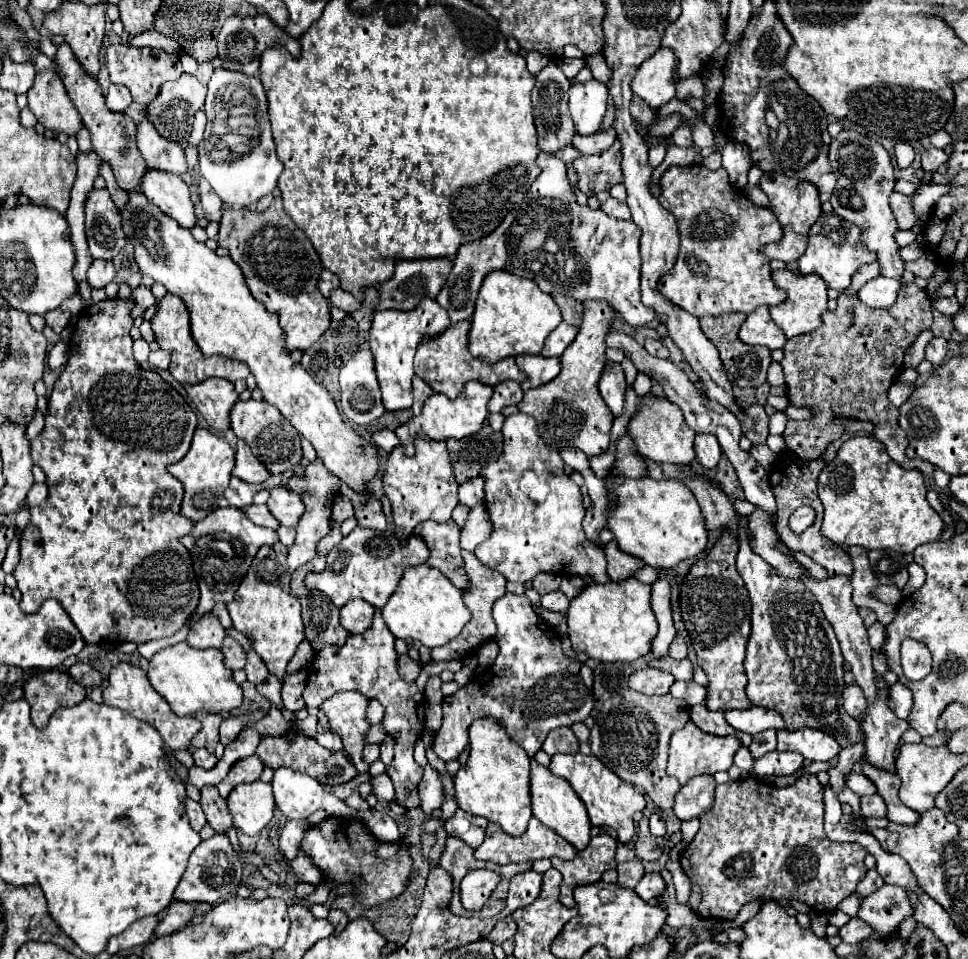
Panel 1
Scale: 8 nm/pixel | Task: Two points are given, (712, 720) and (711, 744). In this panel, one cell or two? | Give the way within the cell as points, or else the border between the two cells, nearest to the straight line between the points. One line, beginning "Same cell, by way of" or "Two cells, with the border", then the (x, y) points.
Two cells, with the border (690, 720), (704, 733), (717, 736), (734, 736), (741, 741), (741, 745)

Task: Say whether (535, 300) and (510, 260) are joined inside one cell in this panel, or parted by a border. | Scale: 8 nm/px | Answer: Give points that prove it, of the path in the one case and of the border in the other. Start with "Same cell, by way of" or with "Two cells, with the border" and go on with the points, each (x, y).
Two cells, with the border (471, 320), (480, 287), (487, 274), (496, 269), (505, 269), (520, 277), (531, 279), (538, 284), (538, 287), (543, 292), (553, 296)

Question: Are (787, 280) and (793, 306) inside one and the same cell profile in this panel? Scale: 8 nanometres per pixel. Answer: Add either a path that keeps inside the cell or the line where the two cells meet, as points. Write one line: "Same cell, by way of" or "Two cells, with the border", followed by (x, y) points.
Same cell, by way of (793, 294)

